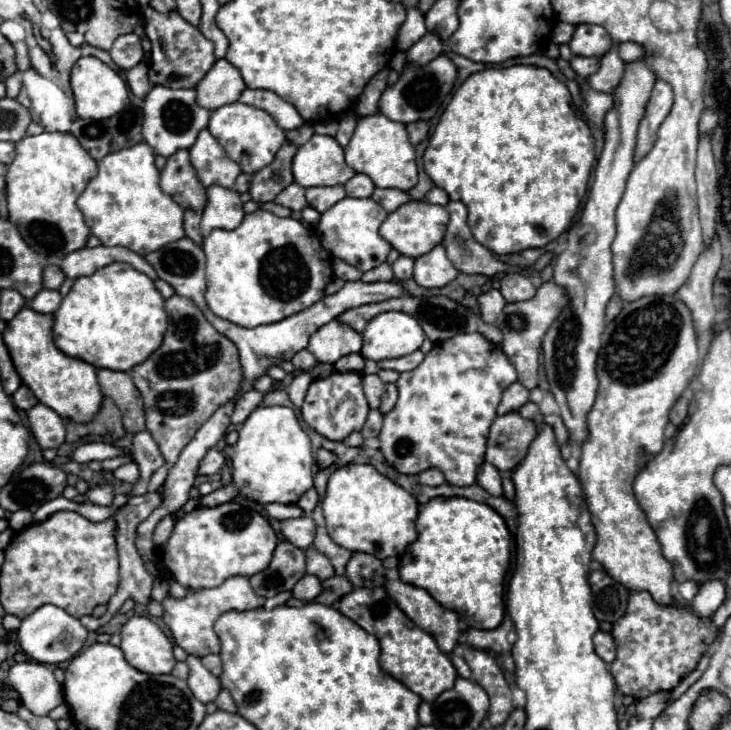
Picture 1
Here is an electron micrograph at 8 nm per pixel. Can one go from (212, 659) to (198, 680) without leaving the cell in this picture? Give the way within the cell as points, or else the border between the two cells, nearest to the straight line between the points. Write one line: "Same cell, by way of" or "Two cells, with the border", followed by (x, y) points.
Two cells, with the border (201, 659), (203, 665), (208, 670), (211, 670), (212, 674), (215, 674), (217, 677), (219, 677)

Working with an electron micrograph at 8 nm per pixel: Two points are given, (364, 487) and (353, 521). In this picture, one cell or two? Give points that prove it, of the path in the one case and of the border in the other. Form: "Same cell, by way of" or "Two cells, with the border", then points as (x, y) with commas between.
Same cell, by way of (354, 522)

